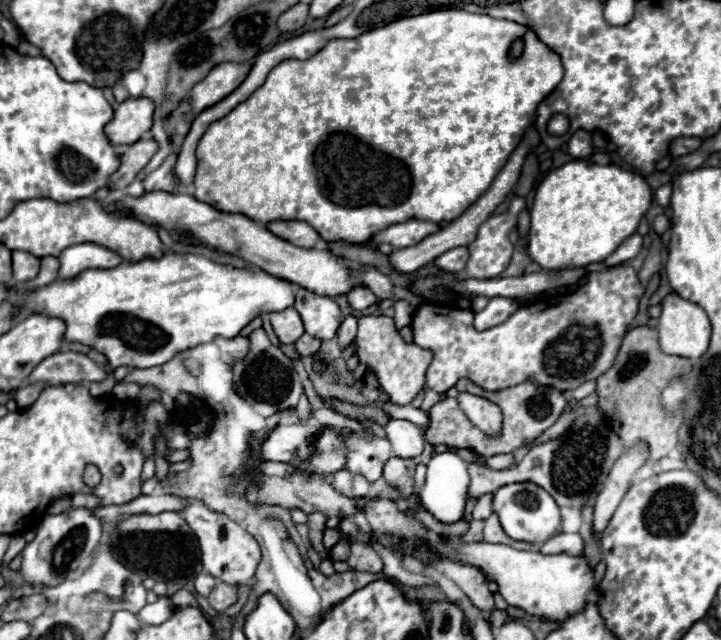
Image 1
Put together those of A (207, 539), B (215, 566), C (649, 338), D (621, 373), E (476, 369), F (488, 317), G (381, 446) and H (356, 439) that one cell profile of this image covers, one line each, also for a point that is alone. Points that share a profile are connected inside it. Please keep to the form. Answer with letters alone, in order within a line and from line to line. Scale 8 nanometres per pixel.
A B
C D
E
F
G H

